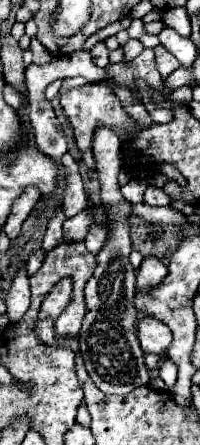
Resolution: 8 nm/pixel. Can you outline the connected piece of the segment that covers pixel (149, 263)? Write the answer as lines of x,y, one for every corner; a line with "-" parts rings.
155,256
145,258
137,272
137,290
147,290
151,286
157,286
163,280
163,276
167,276
165,264

